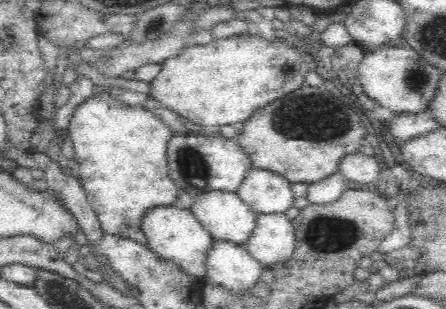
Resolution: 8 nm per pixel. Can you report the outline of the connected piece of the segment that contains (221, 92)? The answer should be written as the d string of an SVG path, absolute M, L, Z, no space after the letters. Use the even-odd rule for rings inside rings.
M232 36L232 38L214 38L207 44L184 47L176 56L167 58L162 63L159 74L148 83L148 96L154 98L162 107L170 108L188 122L198 126L239 126L246 122L254 112L300 88L308 72L315 70L316 57L303 50L298 50L286 42L261 36Z

